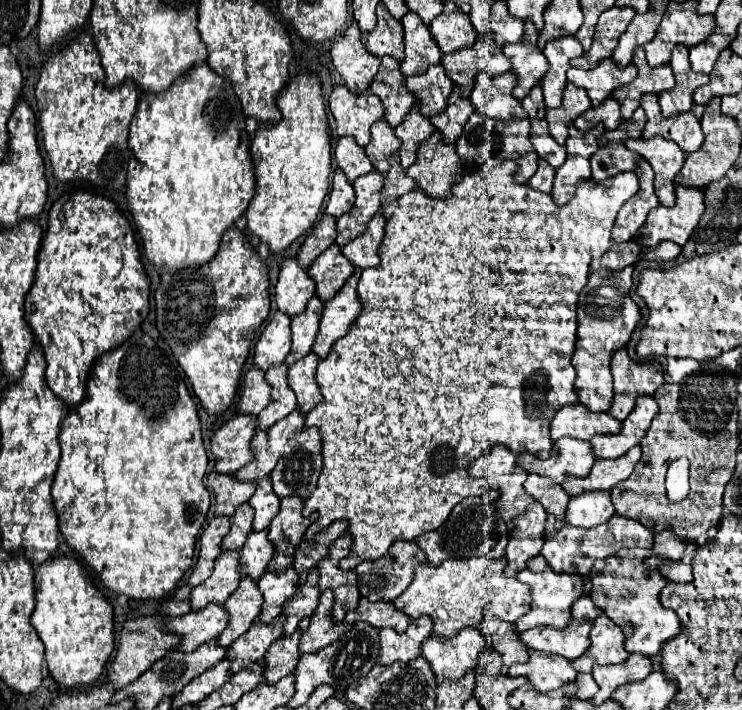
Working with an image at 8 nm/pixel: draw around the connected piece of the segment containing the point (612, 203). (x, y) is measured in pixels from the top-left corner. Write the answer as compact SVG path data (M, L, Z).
M501 166L472 172L464 176L462 182L452 186L452 196L446 200L434 200L420 188L412 188L408 194L398 198L398 208L386 222L386 236L380 246L380 266L364 270L358 282L358 296L364 308L348 334L336 340L330 354L318 364L316 380L322 388L324 400L306 414L306 426L316 426L322 434L324 468L316 490L304 502L304 516L318 512L326 518L350 520L348 532L354 536L352 552L356 552L360 560L380 558L388 552L392 542L414 540L424 532L440 528L462 496L480 497L486 494L487 480L471 477L468 464L488 450L488 446L504 444L518 454L528 450L540 458L548 458L552 450L550 420L562 406L578 402L578 394L574 390L576 370L572 366L572 354L576 350L578 296L586 286L592 258L602 256L612 246L612 226L616 214L620 206L638 192L638 178L636 174L620 172L612 178L600 180L598 200L592 212L576 210L576 216L562 216L562 206L555 205L550 194L533 190L528 184L516 184L512 174L503 173Z

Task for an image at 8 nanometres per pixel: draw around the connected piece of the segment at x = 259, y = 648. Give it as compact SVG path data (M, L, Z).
M278 616L272 624L254 622L246 634L230 644L226 658L232 660L232 672L240 672L250 664L264 658L268 648L284 632L284 616Z

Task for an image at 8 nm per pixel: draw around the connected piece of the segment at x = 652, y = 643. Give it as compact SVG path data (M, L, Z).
M666 528L654 534L652 548L622 548L616 556L598 560L594 564L590 572L590 580L592 580L590 598L598 608L604 610L606 616L610 616L616 624L624 628L628 652L654 656L656 652L660 652L662 644L668 638L680 632L678 616L672 610L664 608L658 600L658 594L666 586L666 582L664 578L660 578L660 574L652 574L652 570L644 570L644 558L648 558L648 554L664 554L666 558L682 560L684 550L686 550L686 540L678 538L672 528Z

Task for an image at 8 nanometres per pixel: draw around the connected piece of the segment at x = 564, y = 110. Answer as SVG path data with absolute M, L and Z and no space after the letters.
M566 82L562 106L548 110L546 120L548 124L550 124L550 128L552 128L554 124L558 124L558 122L555 121L562 121L560 124L566 122L566 124L570 126L570 124L574 122L580 114L584 114L588 108L592 108L592 102L590 102L586 90L574 86L572 82Z

